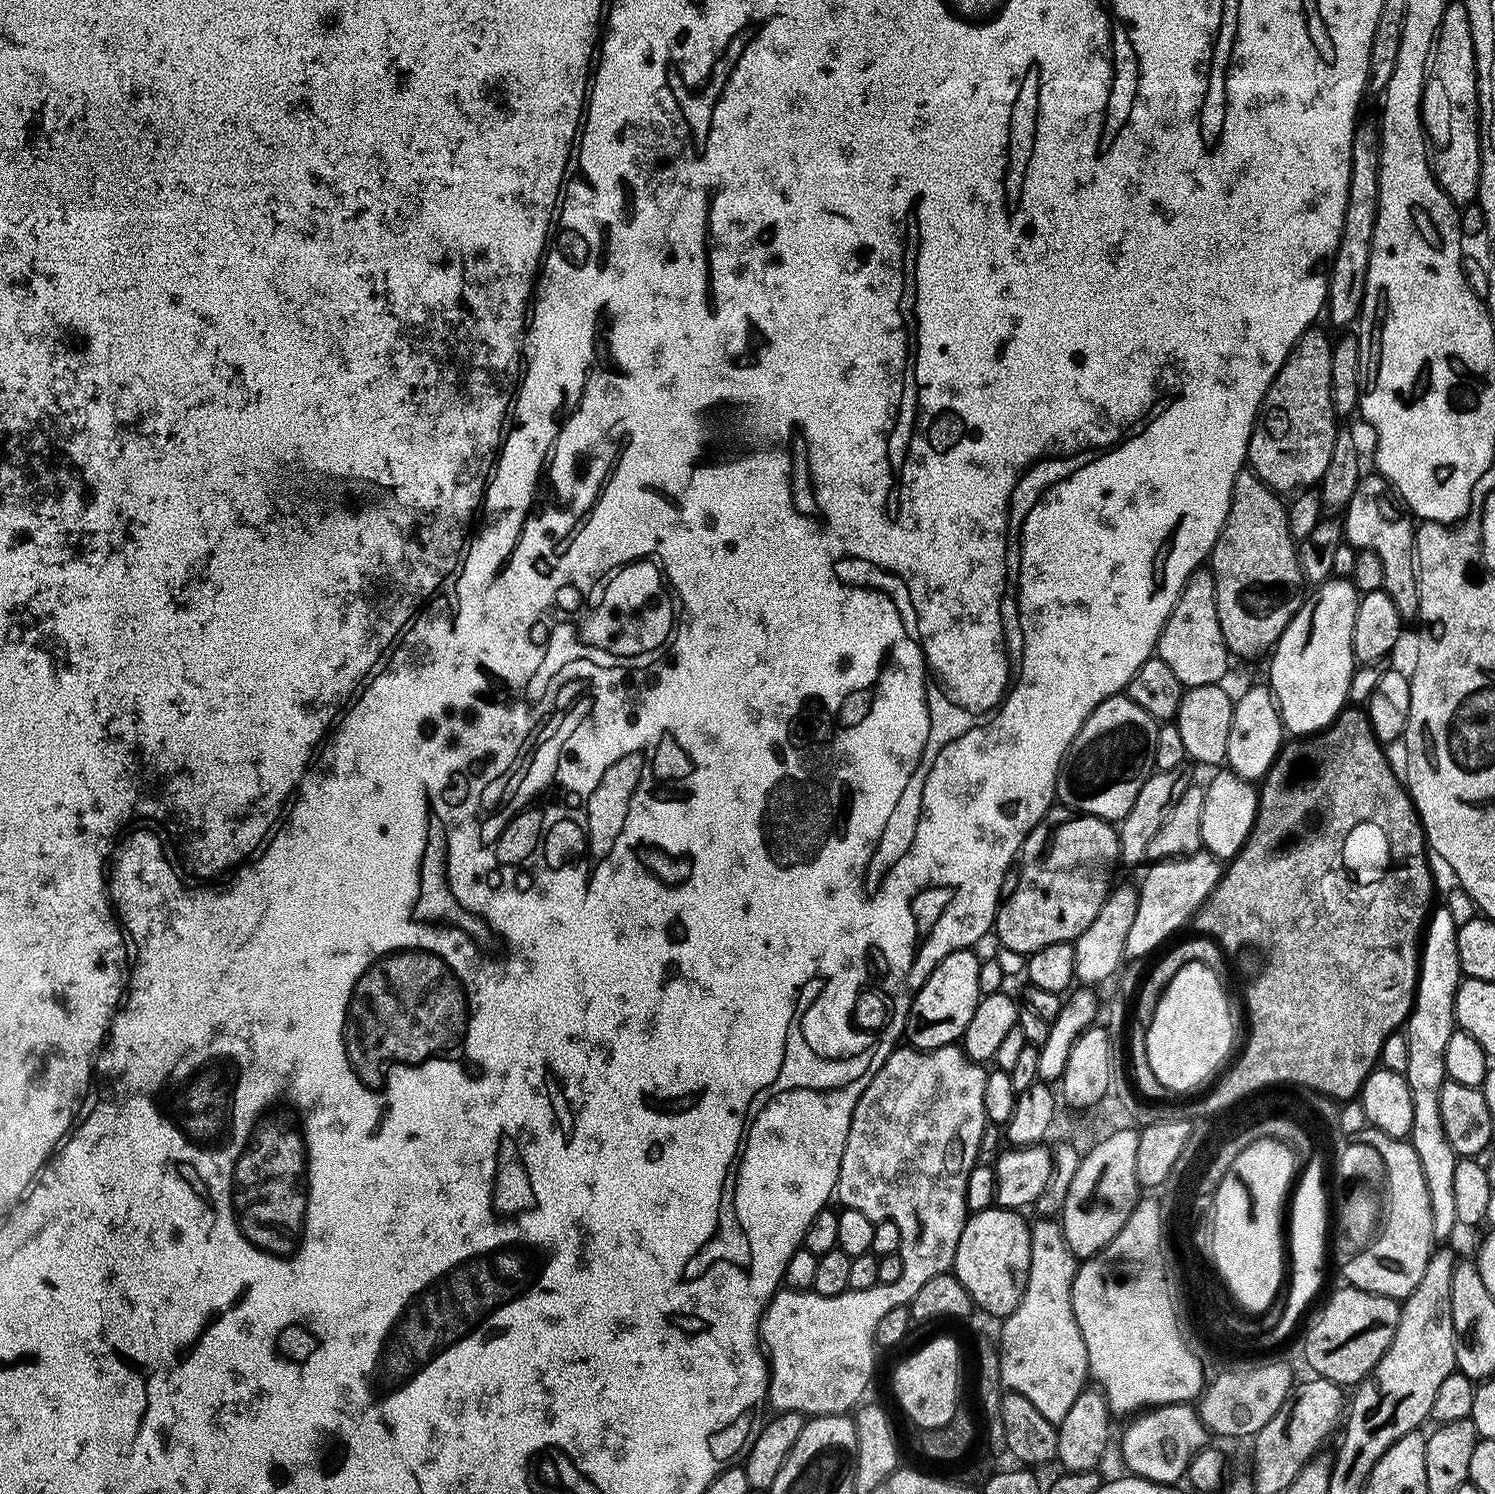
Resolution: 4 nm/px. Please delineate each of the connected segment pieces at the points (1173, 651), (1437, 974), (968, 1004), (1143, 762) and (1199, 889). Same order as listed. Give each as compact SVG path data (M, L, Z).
M1201 568L1188 580L1157 644L1159 659L1174 670L1187 689L1223 683L1228 672L1230 653L1221 638L1216 602L1216 583L1212 573Z
M1433 910L1428 915L1426 935L1422 940L1420 954L1420 982L1416 985L1416 1003L1412 1005L1412 1014L1408 1017L1408 1083L1433 1084L1439 1086L1449 1083L1446 1070L1446 1049L1450 1038L1458 1031L1456 1022L1456 995L1465 973L1458 962L1457 926L1446 910Z
M965 950L963 952L955 952L954 954L950 954L944 959L944 961L939 964L939 966L937 966L937 968L934 970L934 974L930 974L930 978L922 986L922 990L919 992L919 994L916 995L916 1001L912 1003L912 1009L908 1015L908 1025L904 1031L904 1036L906 1037L907 1043L911 1045L911 1047L916 1048L919 1052L933 1052L939 1048L950 1048L959 1045L961 1041L963 1041L966 1030L970 1026L970 1021L974 1018L974 1010L978 1010L978 1006L980 1005L980 1001L982 999L980 995L980 987L982 986L982 974L980 973L980 965L982 960L981 957L976 957L976 954L977 953L972 950Z
M1121 694L1102 702L1098 706L1098 710L1094 710L1094 714L1090 714L1086 726L1082 726L1078 738L1074 738L1070 750L1064 755L1064 762L1060 765L1060 773L1056 775L1056 800L1063 807L1072 809L1073 812L1078 812L1085 816L1097 816L1100 820L1119 822L1127 818L1130 810L1134 810L1134 802L1138 802L1138 794L1142 794L1142 786L1146 786L1146 782L1157 771L1156 755L1158 754L1160 729L1161 725L1150 714L1146 714L1146 710L1142 710L1142 706L1138 706L1133 700L1128 699L1127 695Z
M1206 850L1186 856L1183 860L1156 862L1151 867L1144 876L1144 885L1139 885L1138 919L1130 930L1128 956L1136 960L1150 955L1151 952L1159 953L1175 932L1182 931L1187 924L1189 927L1195 921L1201 906L1210 899L1212 892L1220 884L1222 875L1221 861Z

